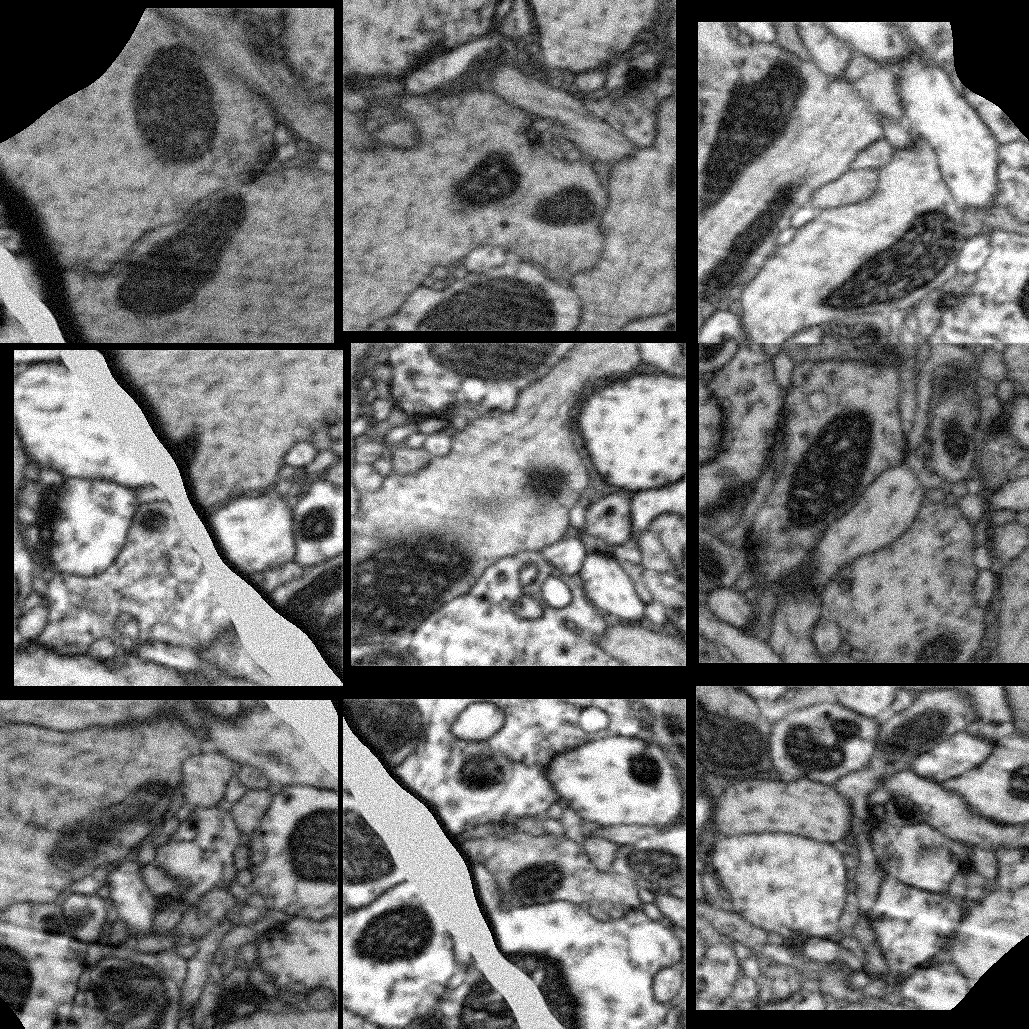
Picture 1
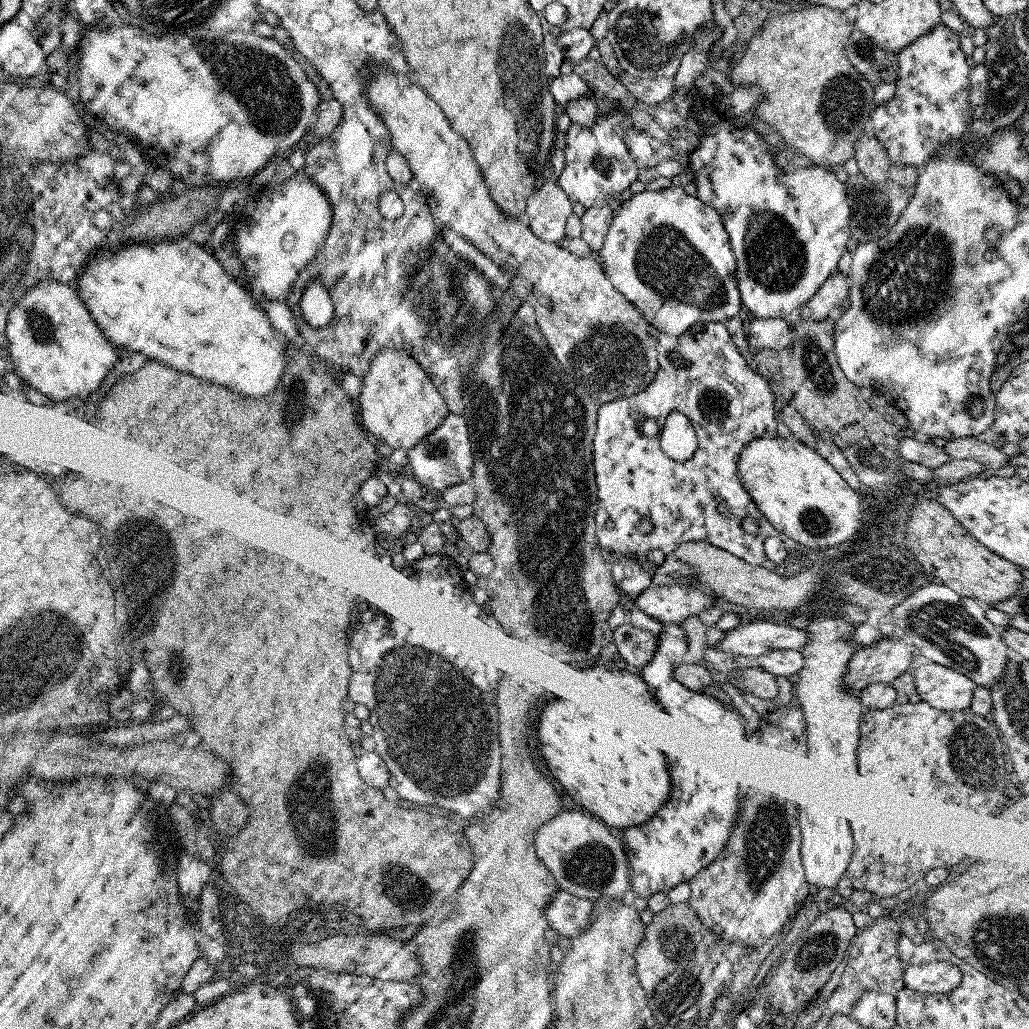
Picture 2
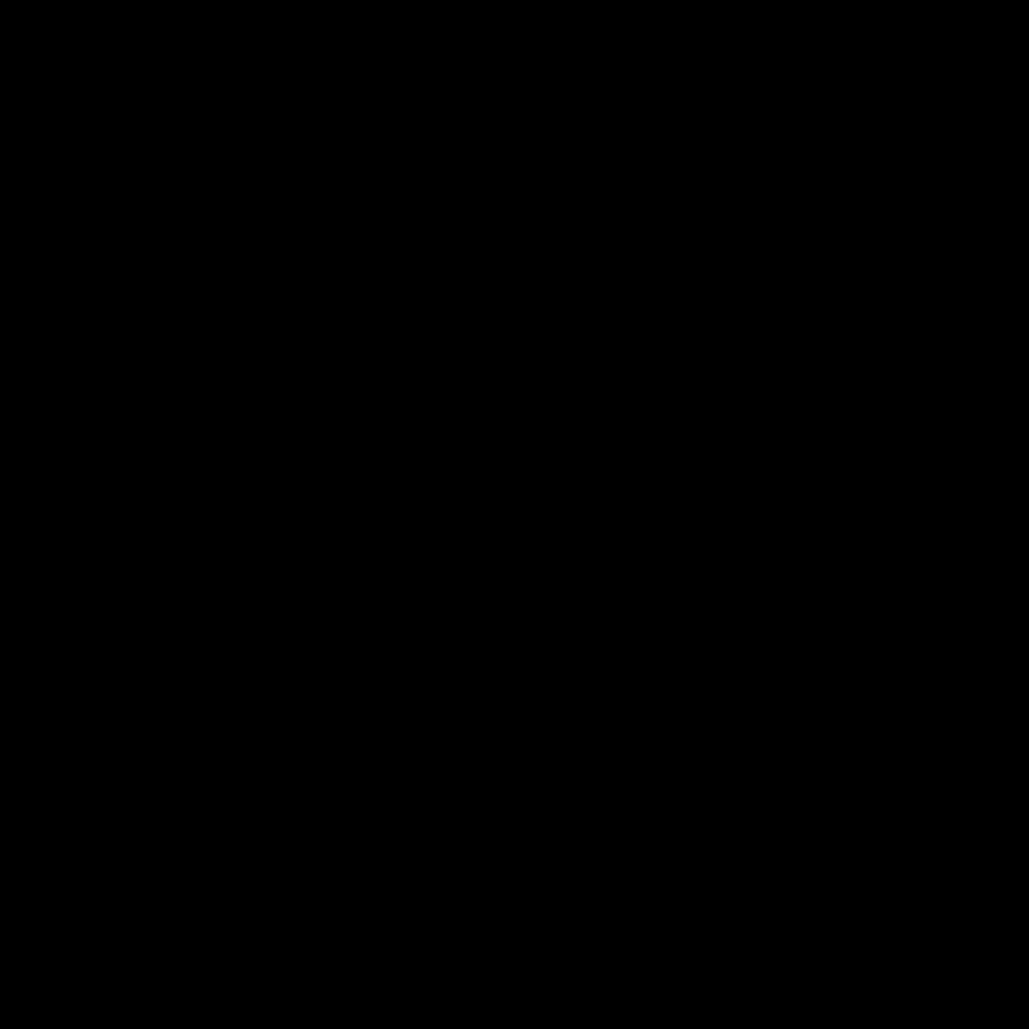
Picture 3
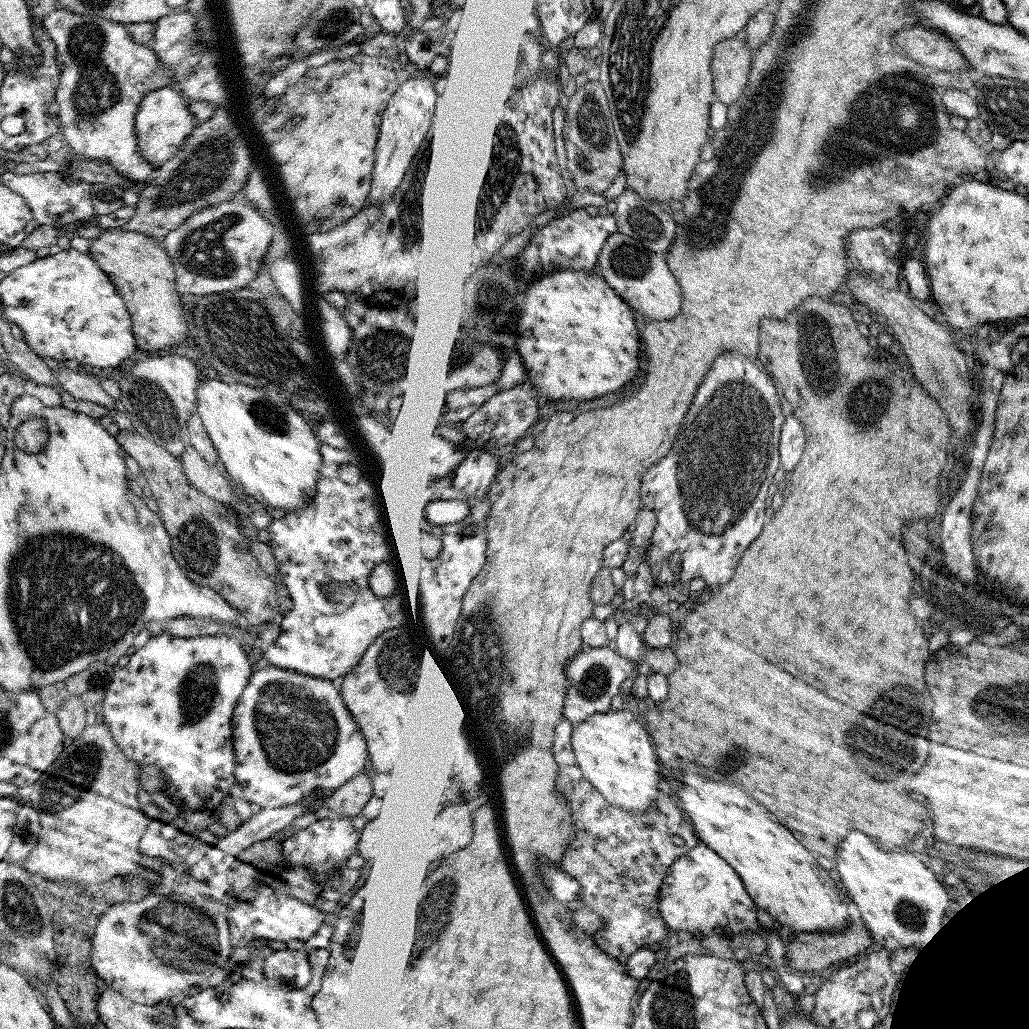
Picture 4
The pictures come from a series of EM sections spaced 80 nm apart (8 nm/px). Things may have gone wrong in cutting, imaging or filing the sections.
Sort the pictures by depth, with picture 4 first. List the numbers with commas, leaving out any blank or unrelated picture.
4, 1, 2

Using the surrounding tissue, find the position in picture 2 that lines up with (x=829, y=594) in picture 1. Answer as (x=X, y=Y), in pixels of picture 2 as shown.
(x=855, y=726)

